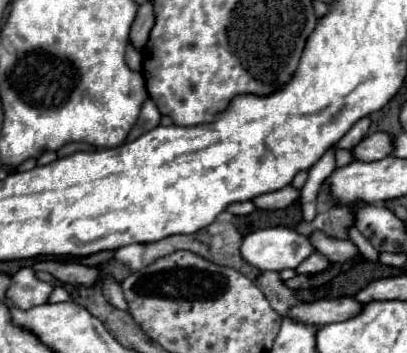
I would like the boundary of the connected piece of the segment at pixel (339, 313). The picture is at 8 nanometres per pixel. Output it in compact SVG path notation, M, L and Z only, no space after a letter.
M337 298L337 300L317 300L317 302L303 302L289 310L287 318L297 320L301 324L331 324L331 322L343 322L351 316L355 316L361 310L361 304L353 298Z

